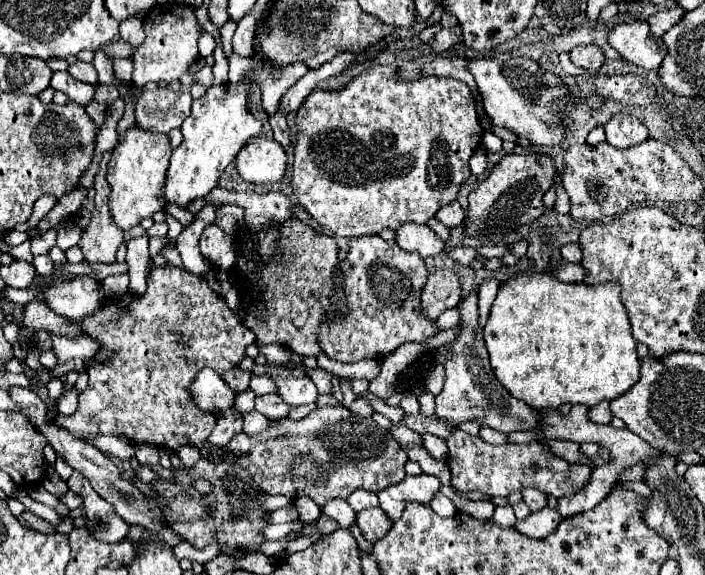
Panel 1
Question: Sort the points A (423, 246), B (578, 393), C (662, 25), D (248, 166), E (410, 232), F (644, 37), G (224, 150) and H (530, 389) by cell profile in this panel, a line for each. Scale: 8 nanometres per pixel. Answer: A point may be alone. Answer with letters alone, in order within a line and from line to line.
A E
B H
C
D
F
G

